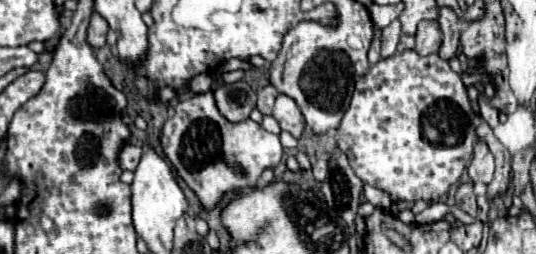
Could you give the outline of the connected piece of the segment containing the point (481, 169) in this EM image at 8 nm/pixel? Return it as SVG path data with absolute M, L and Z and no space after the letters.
M478 140L474 146L474 154L472 154L472 162L468 166L468 174L474 182L484 182L488 184L492 180L494 174L494 156L490 154L488 146L484 140Z

